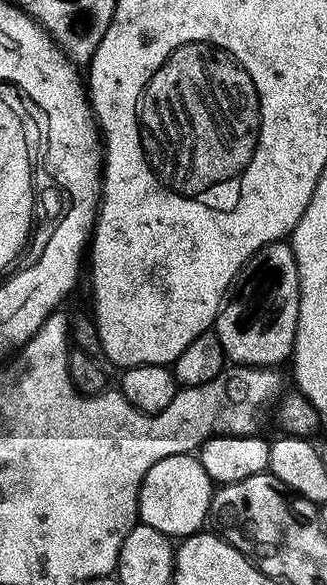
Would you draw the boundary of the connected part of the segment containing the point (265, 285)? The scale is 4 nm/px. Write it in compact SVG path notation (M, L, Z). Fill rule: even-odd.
M289 241L270 242L260 248L247 262L232 283L228 297L223 301L218 317L214 319L212 332L218 337L225 357L235 366L281 367L281 362L294 353L294 337L298 327L298 269L294 260L294 250Z

